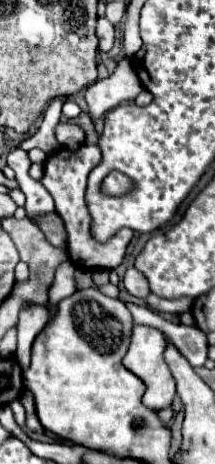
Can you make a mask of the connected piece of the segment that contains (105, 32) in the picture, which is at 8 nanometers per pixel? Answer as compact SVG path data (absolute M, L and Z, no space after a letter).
M100 16L98 18L98 30L96 30L98 38L100 38L100 50L102 52L108 52L114 44L114 26L110 24L110 20L106 16Z

